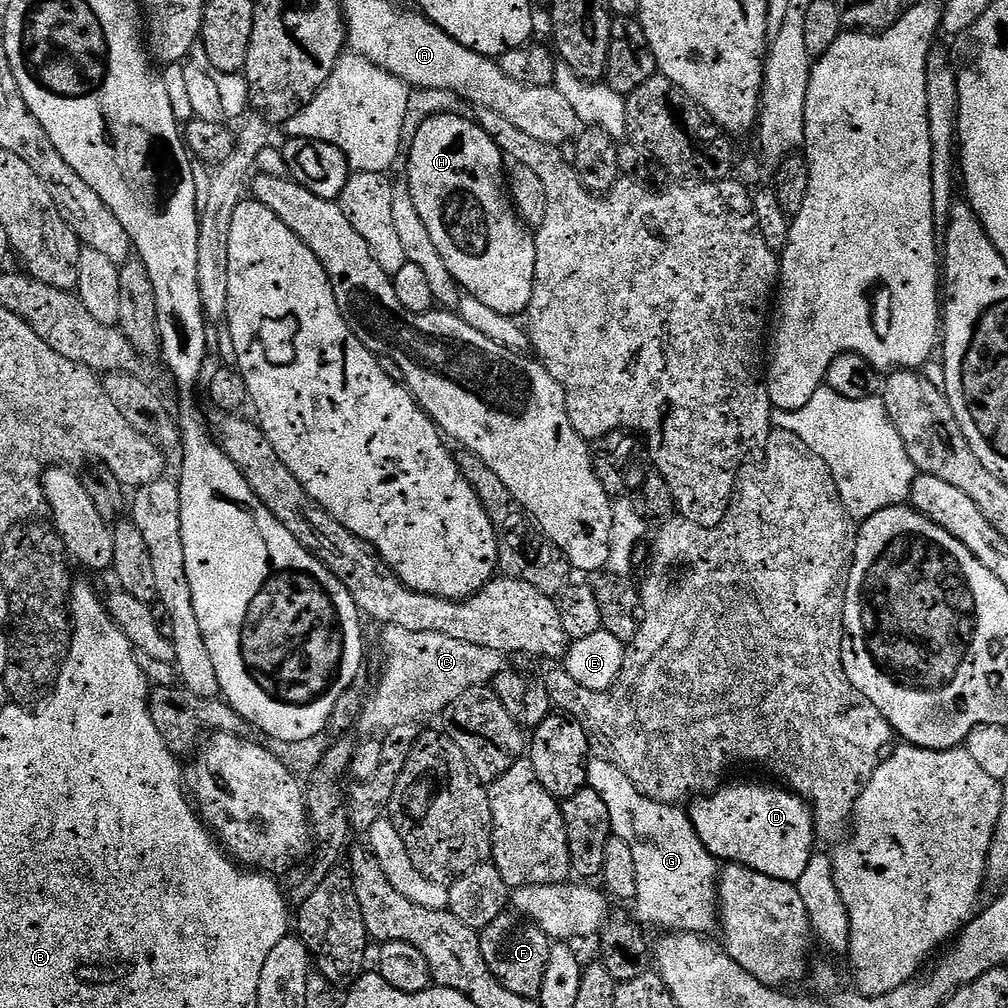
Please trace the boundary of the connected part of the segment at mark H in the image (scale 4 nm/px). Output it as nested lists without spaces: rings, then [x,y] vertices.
[[[444,112],[441,116],[432,116],[429,120],[424,120],[420,124],[420,129],[416,132],[416,137],[412,140],[412,149],[408,152],[408,171],[406,177],[409,180],[410,194],[413,195],[414,206],[417,207],[418,215],[425,223],[426,230],[433,240],[434,246],[437,247],[439,254],[445,260],[446,266],[457,285],[467,295],[476,296],[477,300],[484,302],[490,309],[496,310],[498,314],[511,318],[519,317],[527,313],[528,303],[534,290],[534,274],[536,273],[536,237],[530,231],[527,224],[516,214],[515,208],[512,207],[512,201],[506,191],[506,157],[500,151],[494,138],[486,134],[486,130],[480,128],[475,119],[467,120],[464,116],[455,116],[452,112]]]

